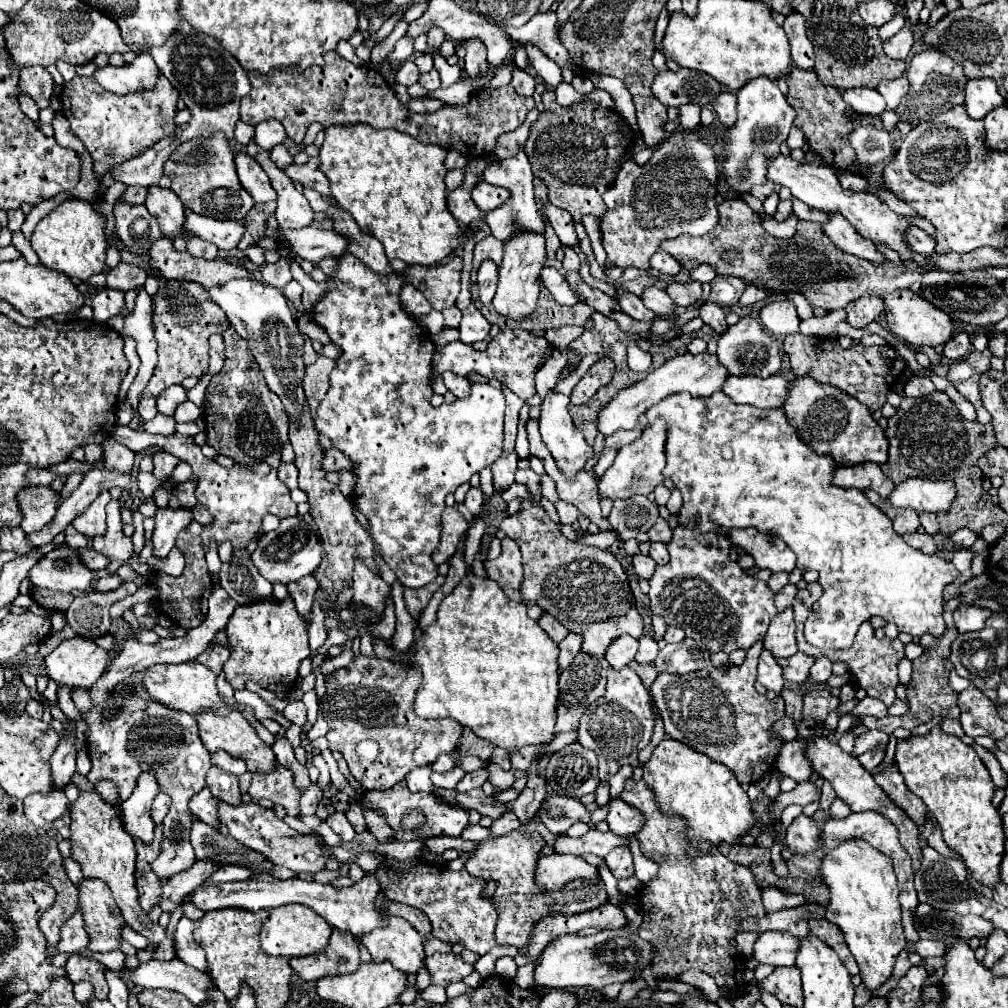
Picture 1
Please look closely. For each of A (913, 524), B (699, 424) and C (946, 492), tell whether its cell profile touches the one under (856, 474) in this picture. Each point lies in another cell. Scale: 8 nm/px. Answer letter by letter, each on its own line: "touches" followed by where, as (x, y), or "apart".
A: touches (876, 492)
B: touches (841, 486)
C: touches (892, 491)

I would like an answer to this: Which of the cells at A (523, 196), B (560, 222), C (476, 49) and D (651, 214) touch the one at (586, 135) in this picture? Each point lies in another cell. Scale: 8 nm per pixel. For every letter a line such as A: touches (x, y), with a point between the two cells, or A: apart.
A: touches (529, 162)
B: touches (563, 208)
C: apart
D: touches (604, 193)

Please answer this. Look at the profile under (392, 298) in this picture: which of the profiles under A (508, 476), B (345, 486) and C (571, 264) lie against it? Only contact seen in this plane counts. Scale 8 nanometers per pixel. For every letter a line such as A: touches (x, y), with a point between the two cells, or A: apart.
A: touches (496, 460)
B: touches (354, 484)
C: apart

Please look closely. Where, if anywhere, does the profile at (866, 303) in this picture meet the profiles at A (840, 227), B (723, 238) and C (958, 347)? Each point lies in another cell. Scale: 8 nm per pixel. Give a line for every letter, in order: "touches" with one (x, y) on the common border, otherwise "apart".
A: apart
B: touches (864, 295)
C: apart

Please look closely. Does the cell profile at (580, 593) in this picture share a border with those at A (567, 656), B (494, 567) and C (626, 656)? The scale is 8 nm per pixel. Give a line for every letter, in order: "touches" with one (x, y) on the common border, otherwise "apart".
A: touches (581, 637)
B: touches (522, 566)
C: touches (617, 638)

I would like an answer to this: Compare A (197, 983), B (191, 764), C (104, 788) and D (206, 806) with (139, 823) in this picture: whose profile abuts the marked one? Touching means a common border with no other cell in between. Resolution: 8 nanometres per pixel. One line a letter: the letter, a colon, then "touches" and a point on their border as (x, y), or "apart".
A: apart
B: touches (137, 780)
C: touches (120, 808)
D: apart

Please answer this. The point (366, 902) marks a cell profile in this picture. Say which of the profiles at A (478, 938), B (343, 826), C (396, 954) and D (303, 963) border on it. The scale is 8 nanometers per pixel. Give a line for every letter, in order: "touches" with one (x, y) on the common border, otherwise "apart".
A: touches (377, 881)
B: apart
C: touches (375, 928)
D: touches (346, 932)

